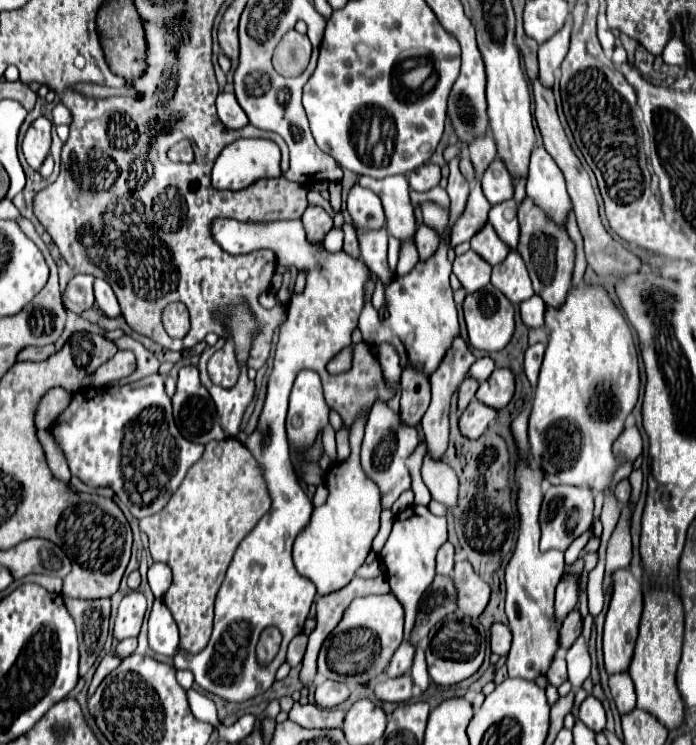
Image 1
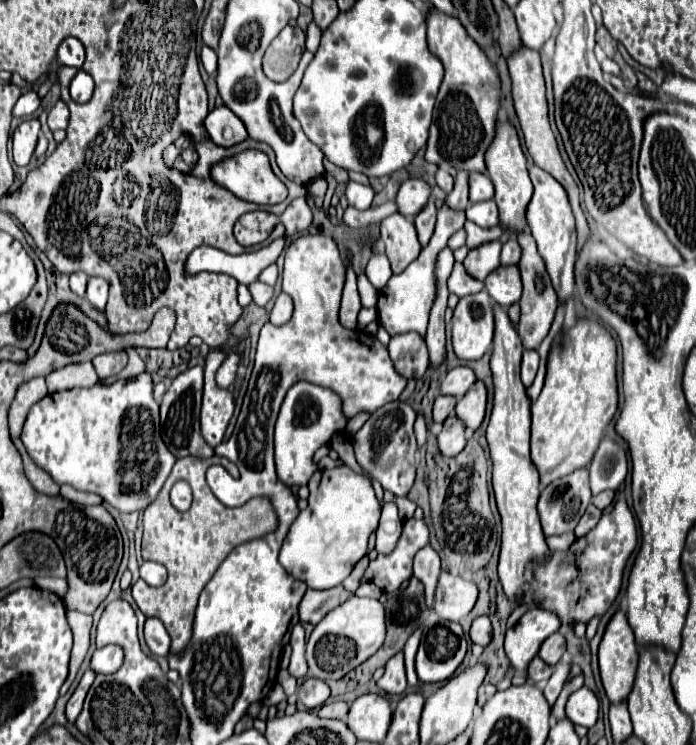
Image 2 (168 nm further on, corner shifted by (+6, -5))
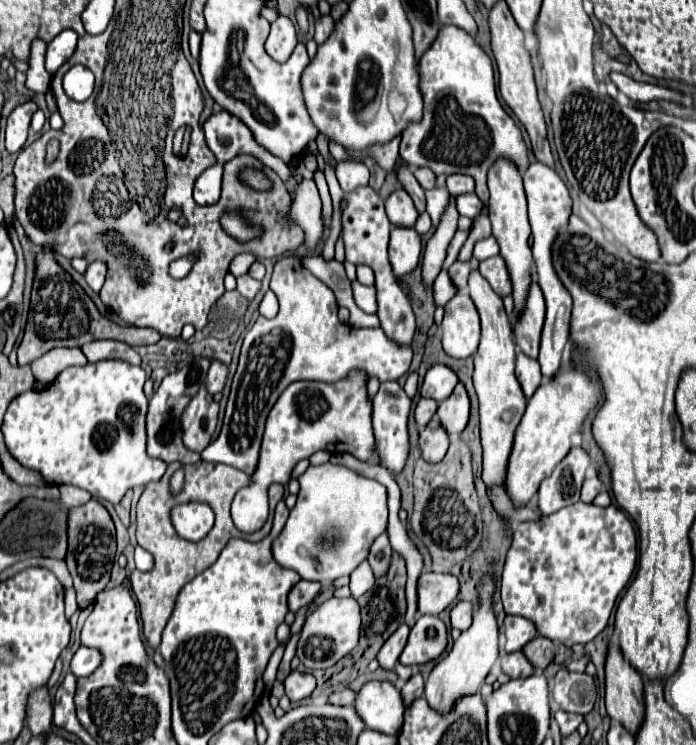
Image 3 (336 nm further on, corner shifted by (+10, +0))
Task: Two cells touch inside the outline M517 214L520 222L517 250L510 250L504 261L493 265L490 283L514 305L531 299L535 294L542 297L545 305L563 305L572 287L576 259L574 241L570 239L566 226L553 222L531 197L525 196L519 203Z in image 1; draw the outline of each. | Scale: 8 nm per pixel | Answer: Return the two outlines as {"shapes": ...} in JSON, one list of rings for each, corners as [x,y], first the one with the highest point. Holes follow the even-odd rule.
{"shapes":[[[[531,197],[519,203],[517,210],[520,222],[520,237],[517,253],[528,268],[535,294],[542,297],[545,305],[558,307],[564,304],[572,287],[572,272],[576,259],[576,245],[570,239],[566,226],[553,222],[546,212]]],[[[510,250],[504,261],[493,265],[490,283],[514,305],[521,304],[535,295],[528,268],[517,250]]]]}

